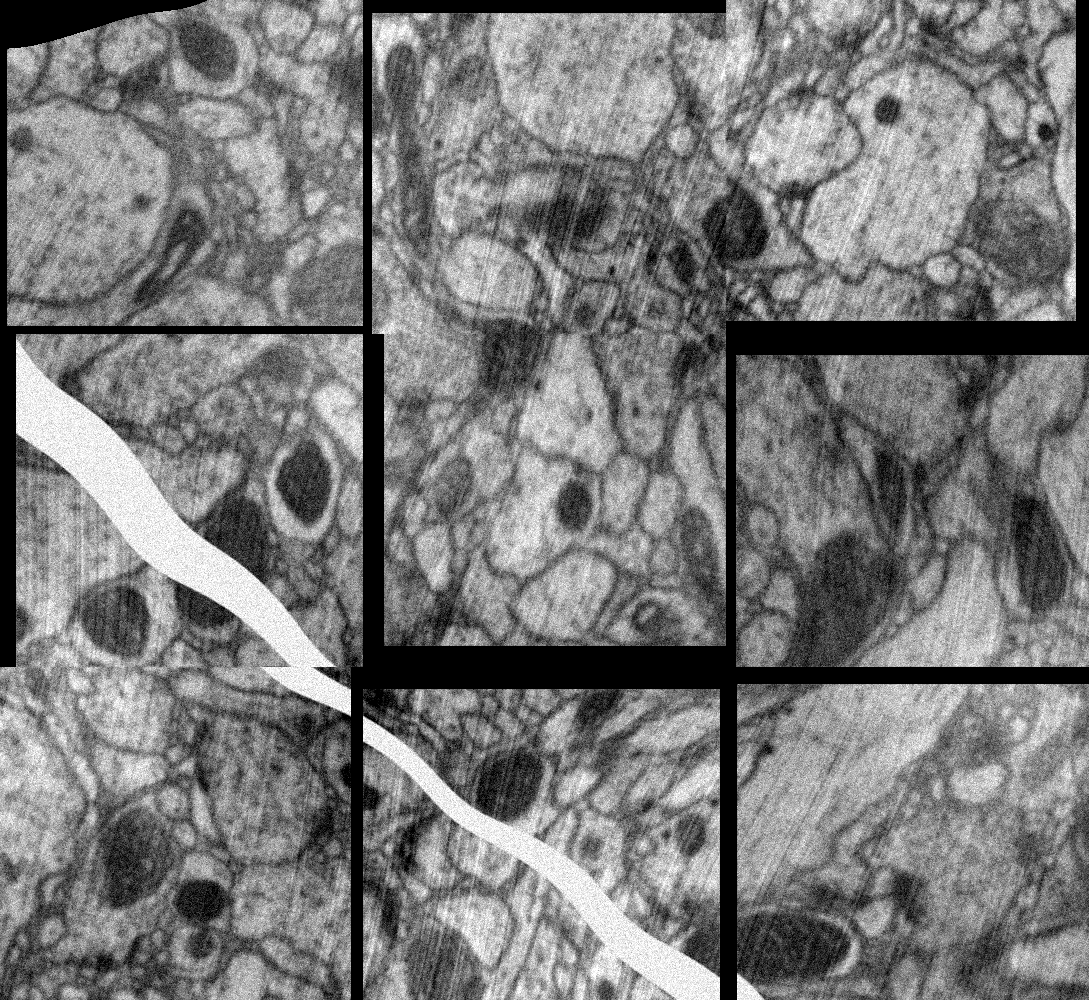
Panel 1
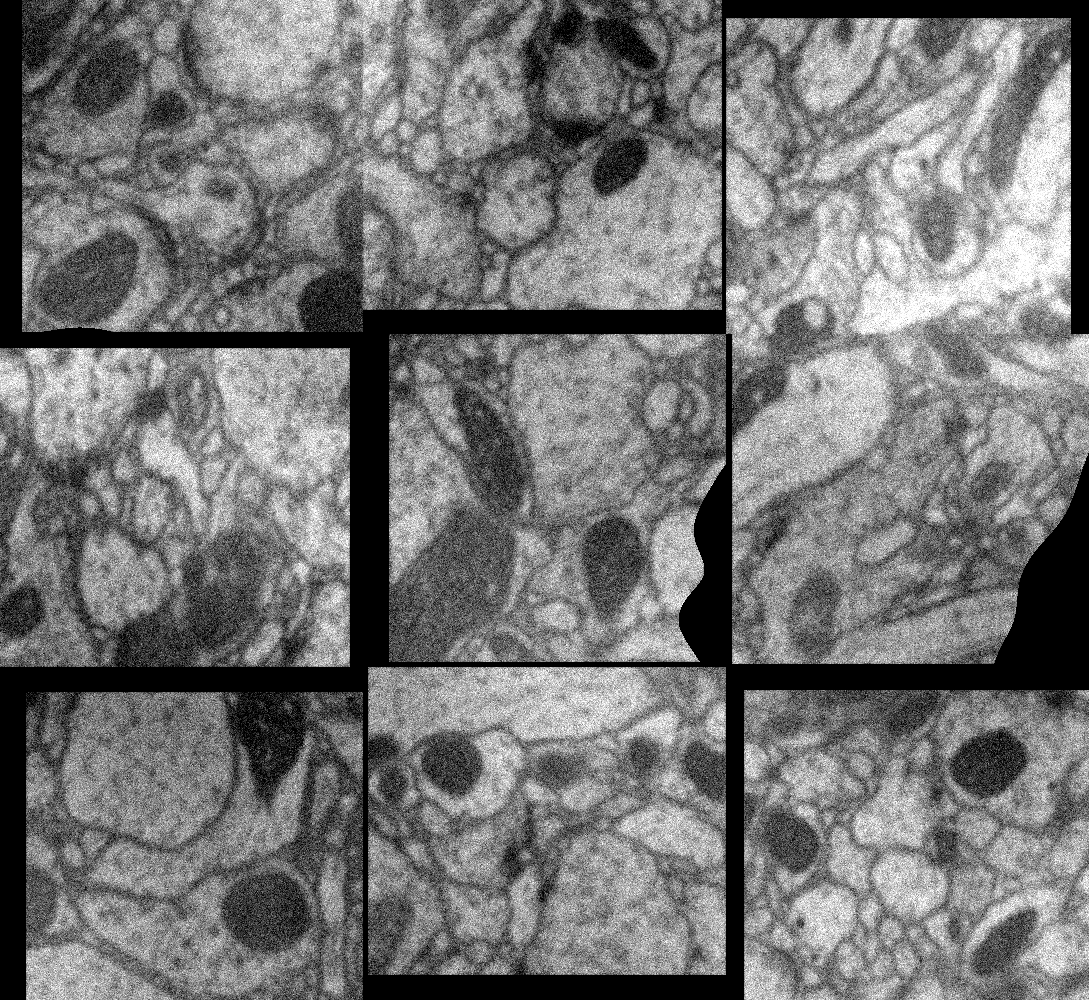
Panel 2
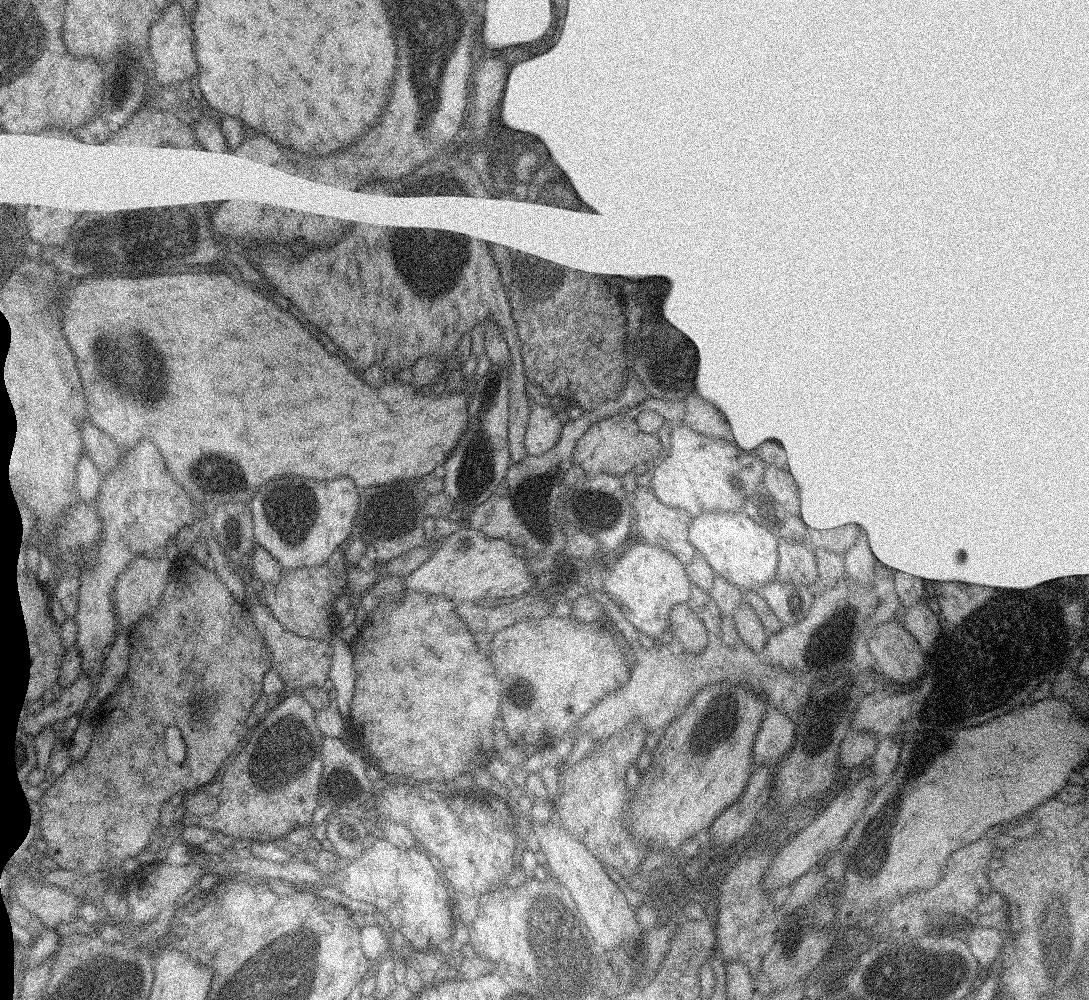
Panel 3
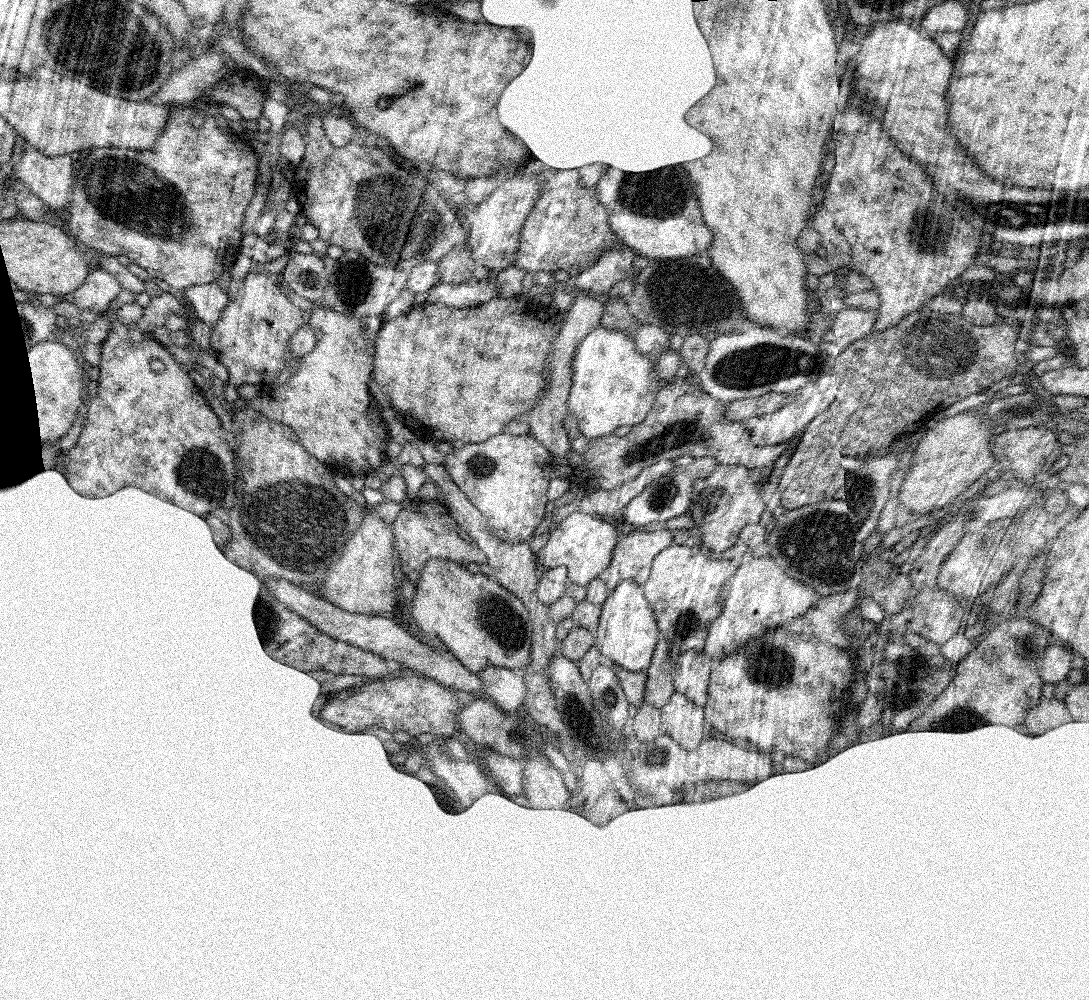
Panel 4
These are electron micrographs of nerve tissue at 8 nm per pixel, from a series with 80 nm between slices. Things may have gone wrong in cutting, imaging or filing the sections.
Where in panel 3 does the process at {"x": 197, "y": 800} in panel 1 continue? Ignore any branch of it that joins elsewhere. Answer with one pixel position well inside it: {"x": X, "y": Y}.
{"x": 343, "y": 673}

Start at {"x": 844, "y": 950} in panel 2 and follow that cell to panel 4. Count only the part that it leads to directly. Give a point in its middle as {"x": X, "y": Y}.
{"x": 548, "y": 589}

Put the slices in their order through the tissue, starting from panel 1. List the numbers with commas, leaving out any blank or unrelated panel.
1, 4, 3, 2

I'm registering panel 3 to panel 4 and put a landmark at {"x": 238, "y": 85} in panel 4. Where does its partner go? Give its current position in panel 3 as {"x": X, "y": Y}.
{"x": 153, "y": 892}

